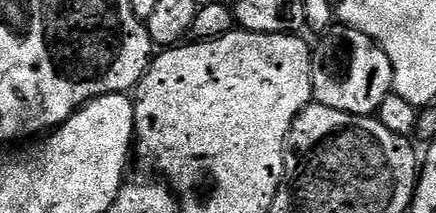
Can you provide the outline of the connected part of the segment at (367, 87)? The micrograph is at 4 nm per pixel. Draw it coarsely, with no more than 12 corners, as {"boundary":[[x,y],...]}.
{"boundary":[[333,25],[312,47],[312,97],[375,116],[393,94],[390,57]]}

